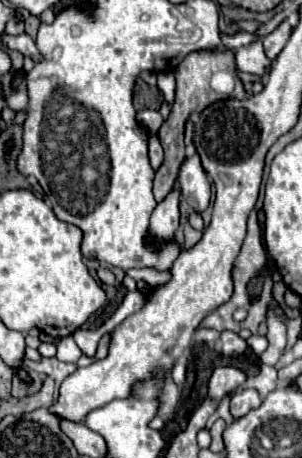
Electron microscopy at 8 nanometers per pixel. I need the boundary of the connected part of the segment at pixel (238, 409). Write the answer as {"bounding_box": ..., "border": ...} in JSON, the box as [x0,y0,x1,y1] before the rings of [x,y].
{"bounding_box":[230,389,262,419],"border":[[[238,389],[230,399],[230,413],[232,413],[232,417],[240,419],[248,411],[258,409],[260,403],[262,403],[262,399],[256,389]]]}

